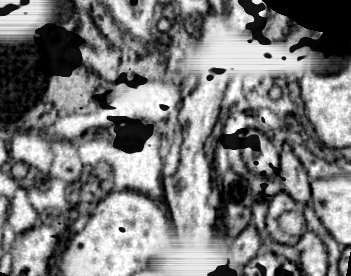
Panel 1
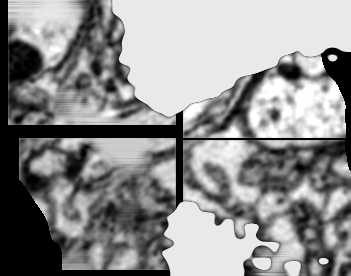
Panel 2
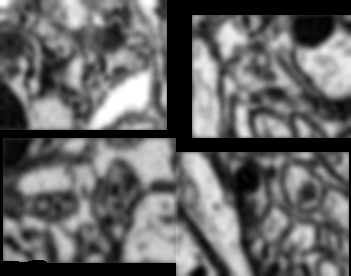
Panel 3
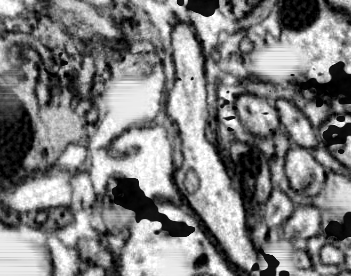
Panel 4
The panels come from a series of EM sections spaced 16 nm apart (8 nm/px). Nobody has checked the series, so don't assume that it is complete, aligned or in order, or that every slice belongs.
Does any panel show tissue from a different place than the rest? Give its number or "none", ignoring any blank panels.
none

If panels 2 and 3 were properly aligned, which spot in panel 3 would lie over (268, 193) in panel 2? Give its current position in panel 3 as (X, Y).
(95, 183)

